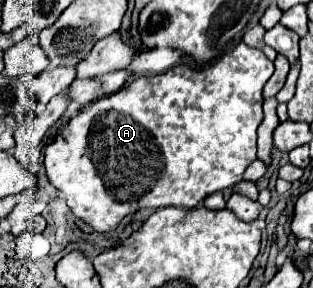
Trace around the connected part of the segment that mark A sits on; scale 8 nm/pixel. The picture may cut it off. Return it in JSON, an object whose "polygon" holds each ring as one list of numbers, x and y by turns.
{"polygon":[[239,43,233,51,225,53,223,59,219,59,217,63,209,65,209,67,189,67,189,65,177,65,165,73,159,75,141,75,135,77,127,87,101,97,97,101,93,101,91,105,87,105,79,115,75,115,73,119,69,119,69,123,57,133,55,141,51,145,45,147,45,173,51,181,51,185,63,195,63,199,67,201,71,213,85,221,87,225,91,225,97,233,109,233,115,231,117,225,123,221,125,215,133,213,135,209,131,205,139,205,139,209,145,207,187,207,193,209,197,207,205,197,213,195,215,191,223,191,227,187,233,187,235,183,239,183,243,179,243,171,245,167,257,159,257,127,263,119,263,87,269,81,273,73,273,61,269,61,263,51,247,47,245,43]]}

